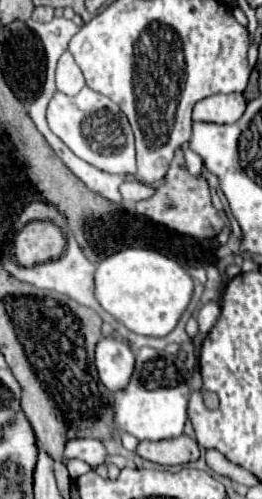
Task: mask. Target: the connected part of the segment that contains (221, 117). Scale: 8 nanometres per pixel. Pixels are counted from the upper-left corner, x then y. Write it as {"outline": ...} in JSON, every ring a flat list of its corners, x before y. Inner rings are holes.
{"outline":[[240,92,234,94,214,94,196,102,192,120,194,122,214,122,214,124,234,124,246,108,246,100]]}

